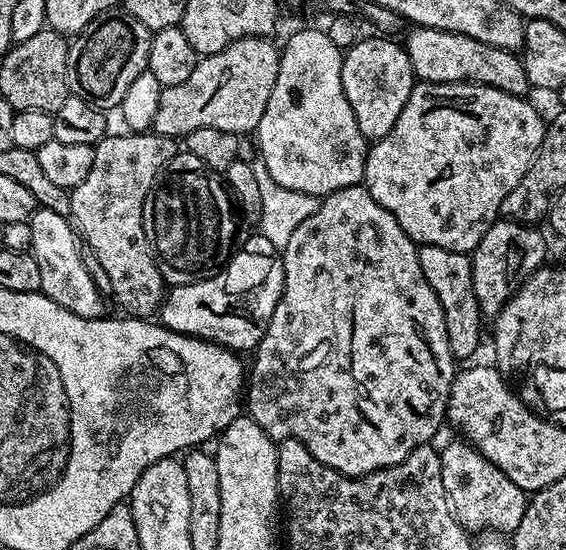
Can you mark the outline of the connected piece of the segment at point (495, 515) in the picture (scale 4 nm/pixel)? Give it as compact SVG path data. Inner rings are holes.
M448 443L439 448L442 489L452 508L452 516L469 533L511 533L518 529L522 513L526 513L529 496L498 465L494 465L471 443Z

